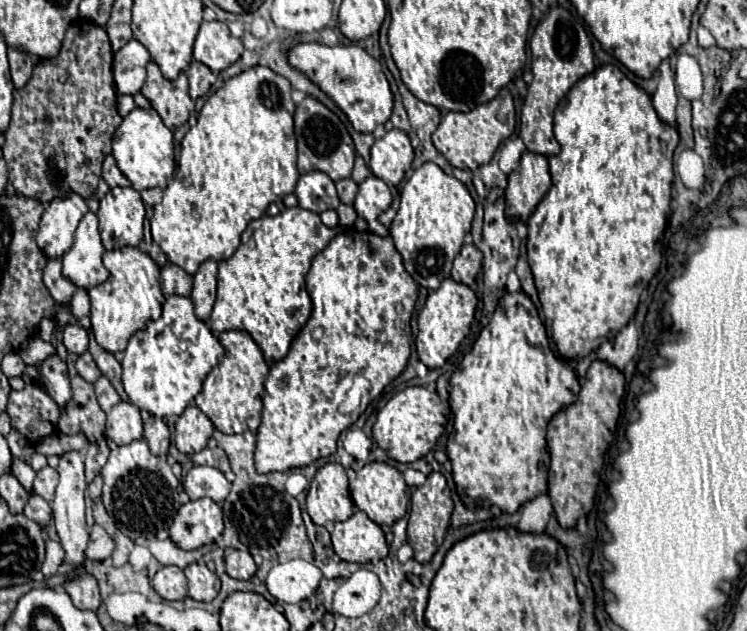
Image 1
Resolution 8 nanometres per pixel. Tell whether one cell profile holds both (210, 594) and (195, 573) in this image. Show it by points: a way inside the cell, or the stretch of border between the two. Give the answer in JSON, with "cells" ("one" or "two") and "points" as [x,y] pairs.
{"cells":"one","points":[[197,587]]}

